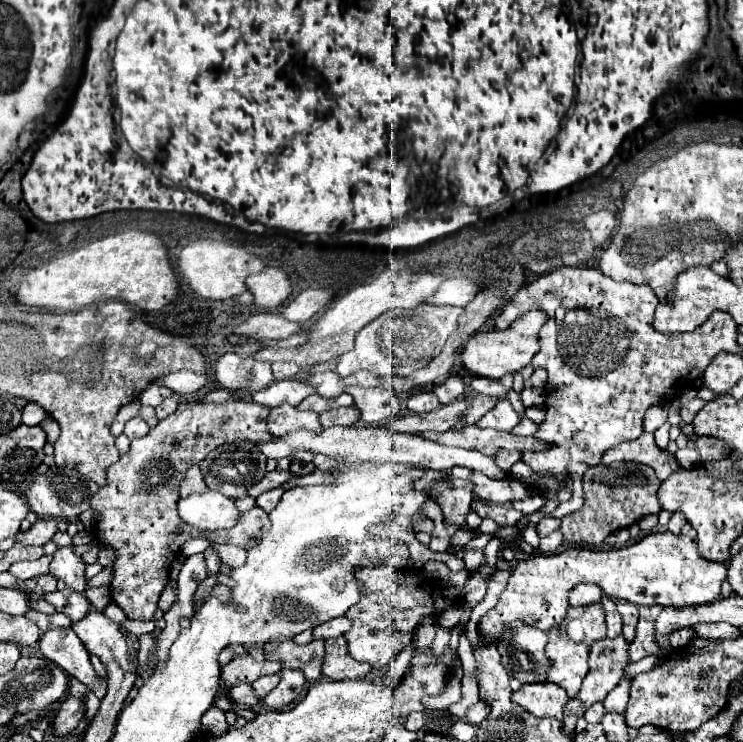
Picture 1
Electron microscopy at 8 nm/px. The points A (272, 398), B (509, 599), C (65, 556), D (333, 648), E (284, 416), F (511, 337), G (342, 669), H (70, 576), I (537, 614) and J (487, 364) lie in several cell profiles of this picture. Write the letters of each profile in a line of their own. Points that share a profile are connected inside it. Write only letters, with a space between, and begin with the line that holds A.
A
B I
C H
D G
E
F J

